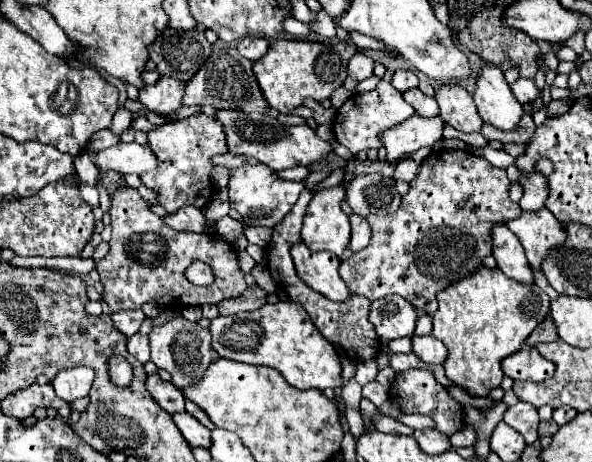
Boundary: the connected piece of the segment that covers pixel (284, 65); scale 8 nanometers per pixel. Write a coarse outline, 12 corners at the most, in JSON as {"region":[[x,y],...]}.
{"region":[[349,43],[269,45],[253,73],[279,113],[347,79]]}

